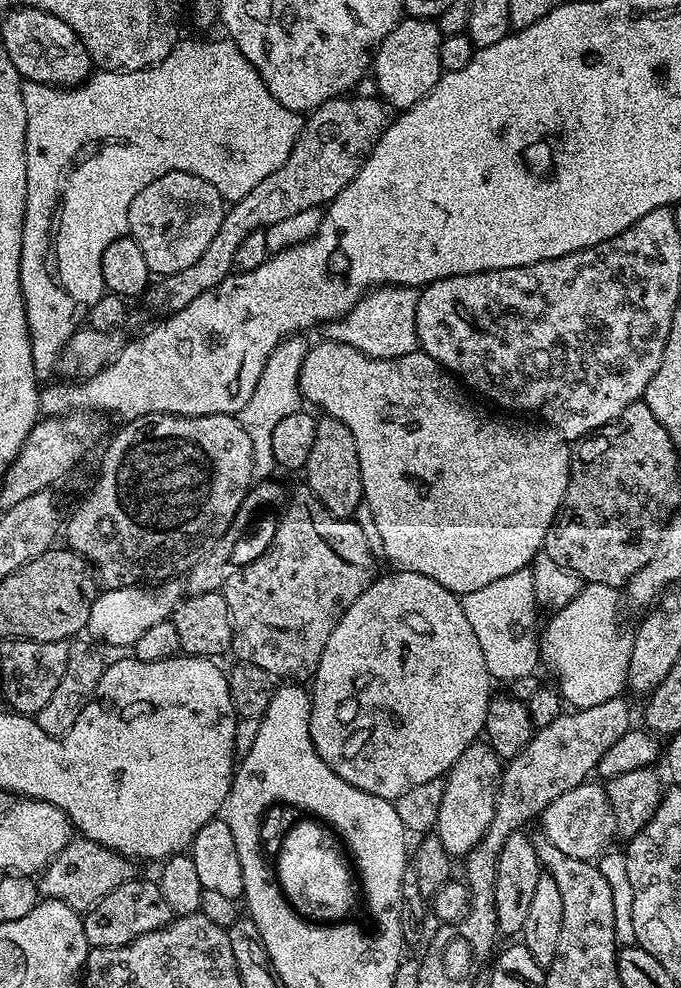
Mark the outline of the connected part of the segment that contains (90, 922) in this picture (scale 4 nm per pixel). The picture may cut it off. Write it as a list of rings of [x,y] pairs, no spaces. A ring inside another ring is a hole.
[[[143,878],[127,880],[122,886],[110,890],[106,898],[83,913],[84,933],[92,948],[117,948],[134,942],[142,934],[150,934],[159,928],[165,928],[174,919],[166,898],[162,898],[159,883]]]

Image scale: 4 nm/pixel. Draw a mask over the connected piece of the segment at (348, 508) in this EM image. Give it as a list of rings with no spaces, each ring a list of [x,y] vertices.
[[[321,415],[316,422],[314,446],[302,472],[308,475],[307,491],[319,500],[327,512],[341,518],[357,515],[356,507],[361,507],[364,487],[360,481],[358,446],[354,446],[354,434],[350,434],[350,426],[338,422],[333,416]]]

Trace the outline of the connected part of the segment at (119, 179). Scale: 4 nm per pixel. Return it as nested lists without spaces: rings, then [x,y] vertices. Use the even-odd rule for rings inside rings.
[[[184,38],[173,46],[170,50],[170,54],[166,54],[166,58],[162,58],[162,62],[158,62],[152,68],[143,68],[142,70],[134,70],[133,72],[106,72],[103,70],[96,70],[93,71],[92,75],[89,76],[84,83],[75,86],[39,84],[38,82],[29,80],[22,87],[22,102],[26,106],[26,210],[24,211],[24,229],[22,230],[20,285],[22,286],[22,298],[24,299],[26,322],[28,323],[28,333],[30,334],[30,346],[32,347],[32,357],[34,358],[34,370],[37,374],[44,374],[44,372],[49,372],[49,374],[55,373],[58,354],[62,354],[62,346],[66,346],[66,342],[76,333],[77,328],[81,327],[81,325],[87,321],[88,311],[94,306],[94,302],[98,302],[98,298],[105,295],[106,289],[104,286],[104,279],[102,278],[102,250],[106,250],[106,246],[110,246],[110,242],[114,242],[118,238],[129,235],[128,215],[130,214],[130,202],[134,202],[134,197],[137,196],[138,190],[142,190],[150,182],[162,178],[162,174],[189,172],[213,184],[218,190],[218,194],[225,202],[241,200],[247,192],[254,190],[254,186],[258,186],[258,182],[262,182],[262,178],[274,174],[274,170],[281,168],[286,162],[286,158],[290,158],[290,150],[298,138],[300,125],[302,123],[301,113],[295,112],[294,110],[288,110],[286,106],[282,106],[282,102],[278,102],[278,98],[274,98],[274,94],[270,94],[270,90],[266,86],[266,82],[262,82],[258,70],[254,70],[254,66],[251,62],[240,52],[239,46],[233,44],[232,41],[227,38],[221,38],[221,40],[187,40],[187,38]]]

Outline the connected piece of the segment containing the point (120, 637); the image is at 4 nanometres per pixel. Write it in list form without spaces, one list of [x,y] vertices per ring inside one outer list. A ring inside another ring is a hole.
[[[173,578],[155,586],[133,586],[130,588],[107,588],[90,606],[90,618],[86,629],[93,641],[101,640],[101,645],[131,648],[145,630],[151,630],[157,622],[169,619],[172,611],[182,599],[182,584]]]

